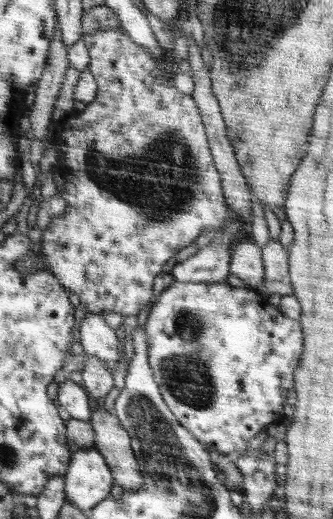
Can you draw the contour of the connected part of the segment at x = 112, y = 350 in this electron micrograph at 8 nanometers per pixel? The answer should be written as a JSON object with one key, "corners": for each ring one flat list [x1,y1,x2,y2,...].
{"corners":[[86,313,79,326,79,343,83,346,84,354,96,356,111,368,120,360,118,334,112,329,99,313]]}

